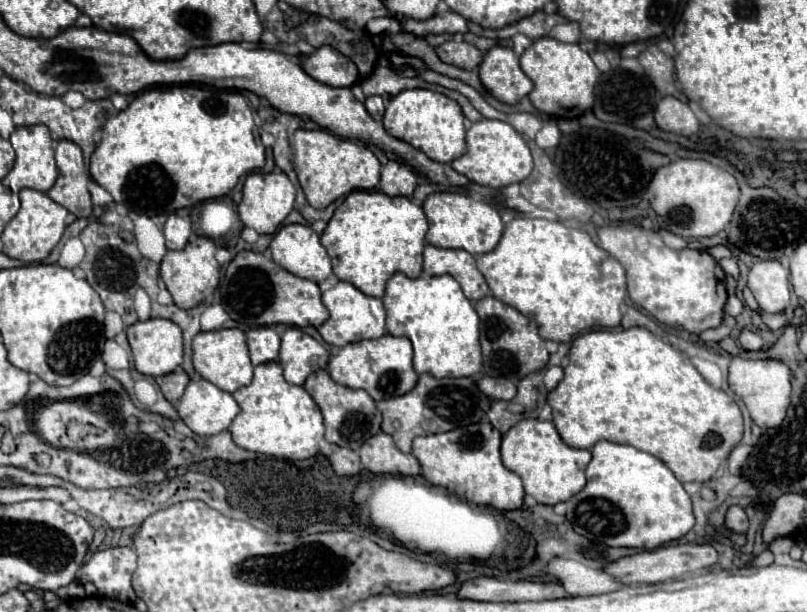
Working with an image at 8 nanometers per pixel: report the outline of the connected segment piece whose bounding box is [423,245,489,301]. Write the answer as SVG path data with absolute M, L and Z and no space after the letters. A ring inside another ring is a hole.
M425 245L423 273L453 275L453 279L461 285L469 301L479 301L485 295L489 295L489 287L475 265L475 257L463 249L441 249L433 245Z

